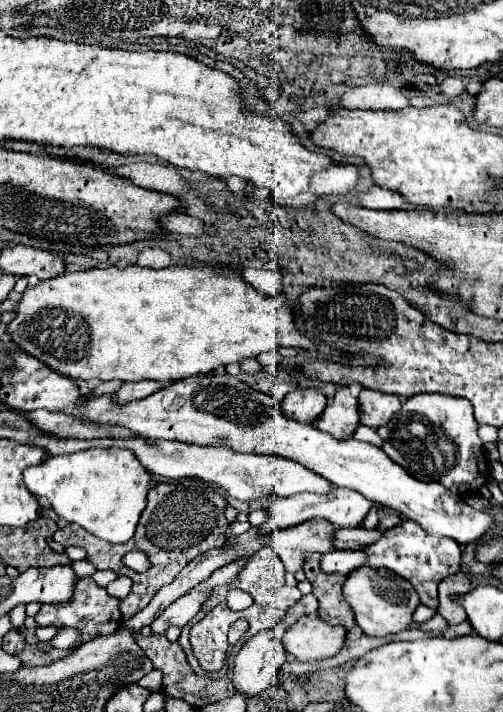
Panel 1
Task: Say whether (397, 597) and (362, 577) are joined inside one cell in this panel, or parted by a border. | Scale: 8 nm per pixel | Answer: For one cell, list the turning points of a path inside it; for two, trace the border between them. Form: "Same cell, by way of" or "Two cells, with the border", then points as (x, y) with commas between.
Same cell, by way of (368, 572)

